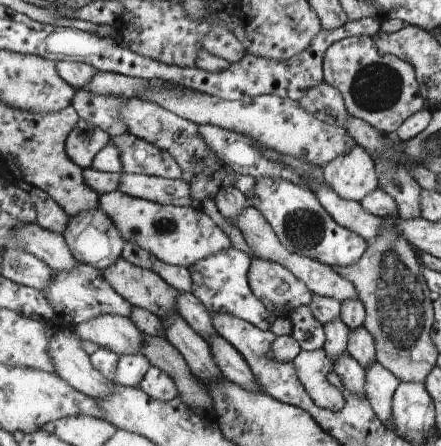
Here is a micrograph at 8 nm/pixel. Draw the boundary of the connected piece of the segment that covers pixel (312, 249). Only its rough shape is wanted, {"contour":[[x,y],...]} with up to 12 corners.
{"contour":[[256,178],[249,203],[293,254],[329,266],[368,249],[314,191]]}

